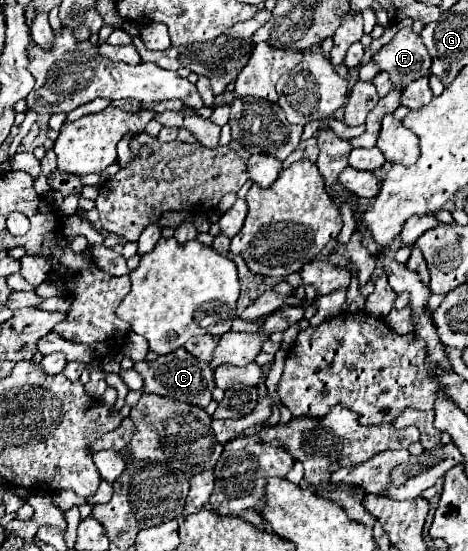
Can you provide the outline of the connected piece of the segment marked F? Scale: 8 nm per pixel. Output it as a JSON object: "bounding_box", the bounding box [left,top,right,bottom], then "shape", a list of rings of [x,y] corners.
{"bounding_box":[371,27,431,87],"shape":[[[405,27],[371,57],[371,63],[389,73],[393,87],[405,87],[429,73],[431,57],[421,37],[413,33],[411,27]]]}

